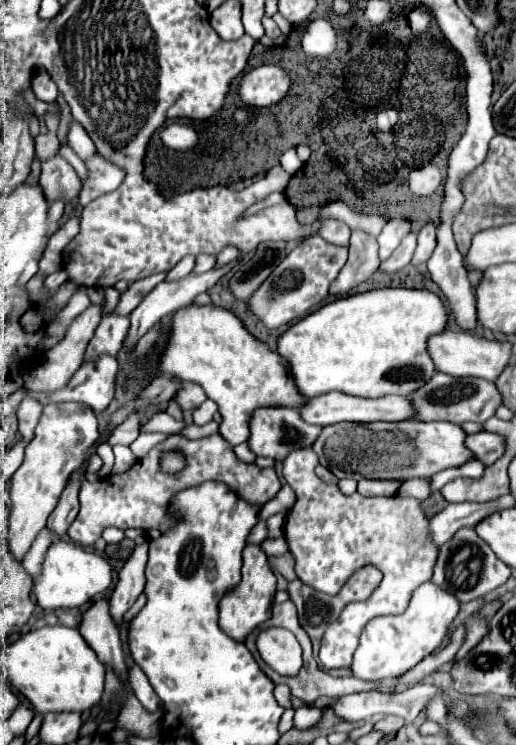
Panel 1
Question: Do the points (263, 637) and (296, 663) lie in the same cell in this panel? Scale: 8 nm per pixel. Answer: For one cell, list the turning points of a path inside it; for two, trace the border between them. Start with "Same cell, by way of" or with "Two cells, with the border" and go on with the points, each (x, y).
Same cell, by way of (280, 650)

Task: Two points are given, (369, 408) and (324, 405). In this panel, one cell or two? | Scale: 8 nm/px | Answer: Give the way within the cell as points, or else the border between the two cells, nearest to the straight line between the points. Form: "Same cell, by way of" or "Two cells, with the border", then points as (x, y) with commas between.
Same cell, by way of (345, 413)

